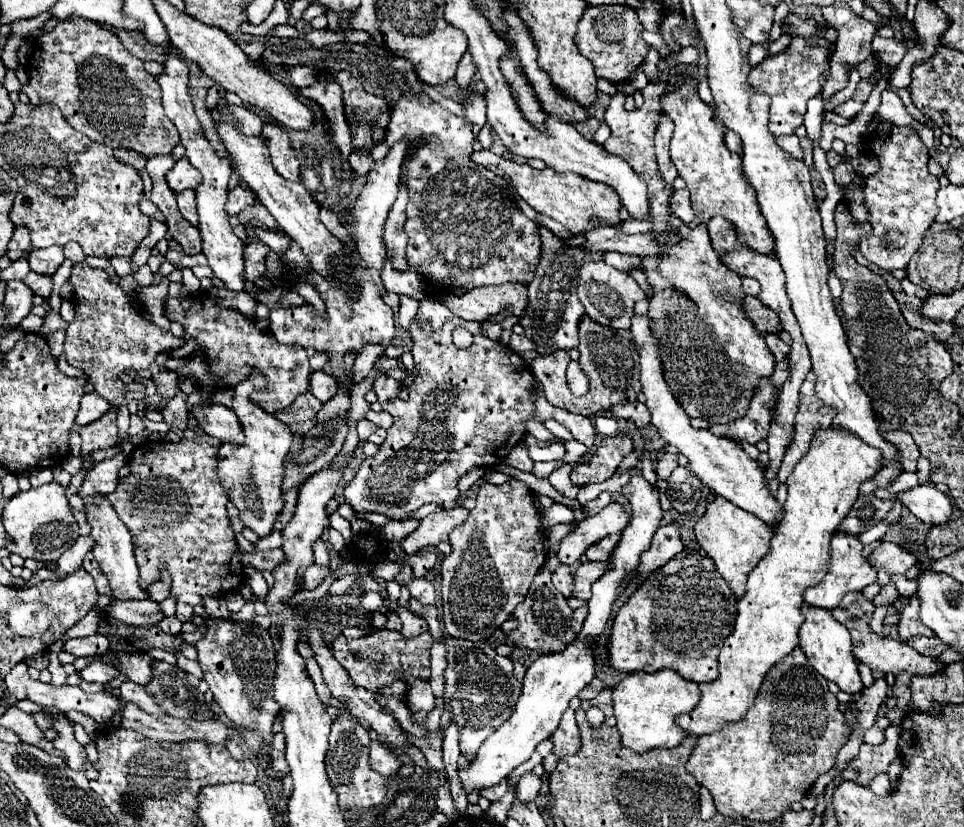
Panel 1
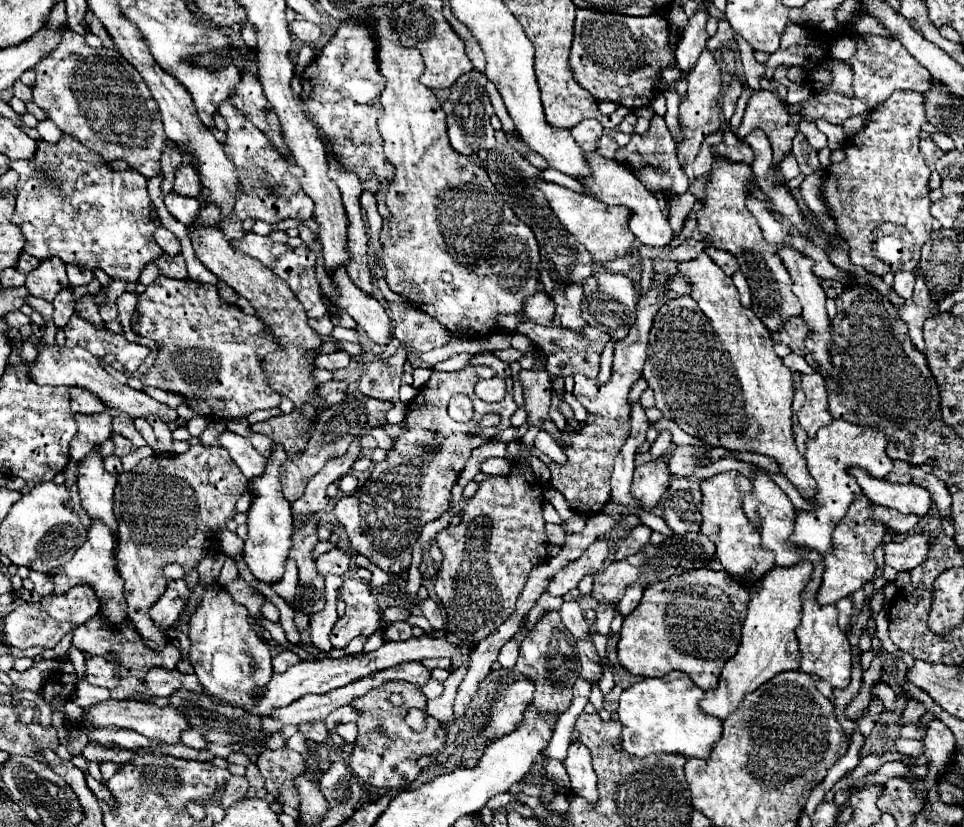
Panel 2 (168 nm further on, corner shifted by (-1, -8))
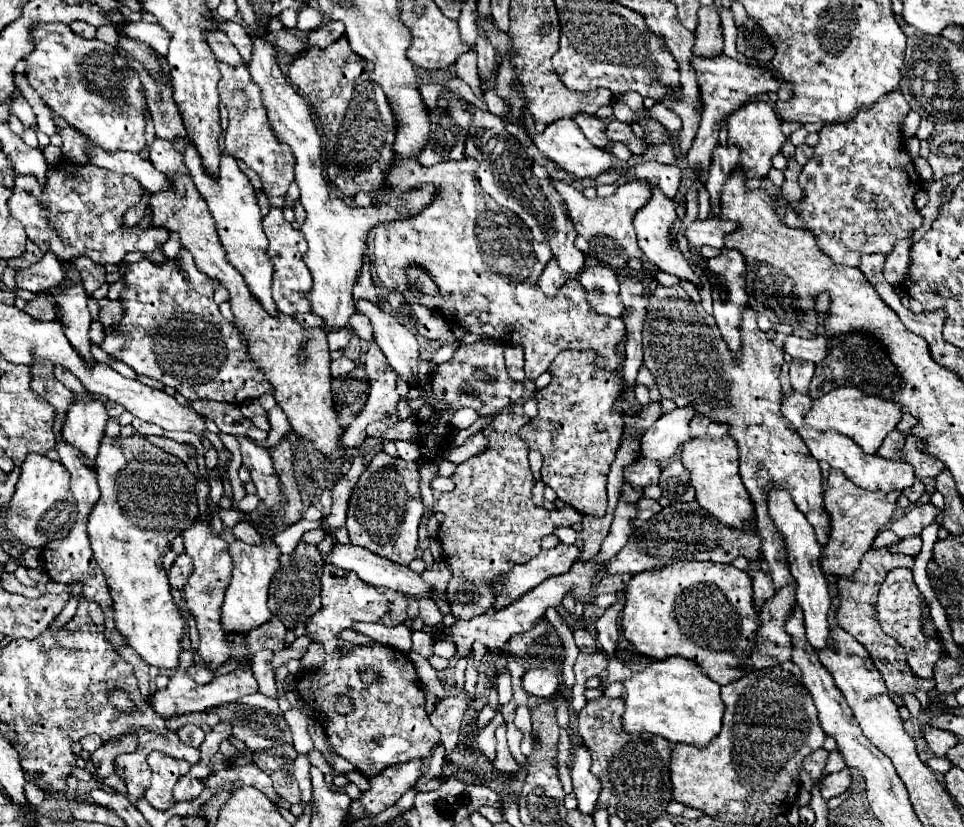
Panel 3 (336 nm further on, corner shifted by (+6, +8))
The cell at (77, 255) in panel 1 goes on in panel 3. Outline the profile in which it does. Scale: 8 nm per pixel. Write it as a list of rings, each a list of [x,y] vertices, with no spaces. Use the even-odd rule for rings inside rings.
[[[85,256],[75,258],[73,264],[75,264],[75,268],[81,274],[81,282],[83,282],[83,288],[87,290],[87,294],[93,294],[101,284],[105,284],[105,268],[103,266],[93,264]]]

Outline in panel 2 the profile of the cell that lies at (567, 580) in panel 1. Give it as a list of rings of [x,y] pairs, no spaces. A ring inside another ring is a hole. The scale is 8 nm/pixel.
[[[576,600],[564,602],[558,612],[560,612],[560,616],[562,616],[564,626],[566,626],[576,638],[584,636],[584,634],[590,630],[590,628],[588,628],[588,622],[586,622],[586,618],[584,618],[584,614],[582,614],[582,608],[580,608],[580,604],[578,604]]]

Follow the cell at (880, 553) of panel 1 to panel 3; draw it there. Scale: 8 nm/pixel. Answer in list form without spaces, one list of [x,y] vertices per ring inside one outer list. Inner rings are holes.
[[[927,502],[927,504],[919,504],[913,506],[911,510],[907,510],[899,520],[891,522],[889,528],[899,536],[899,538],[909,538],[909,536],[917,536],[923,526],[931,524],[935,520],[935,516],[939,514],[939,510]]]

